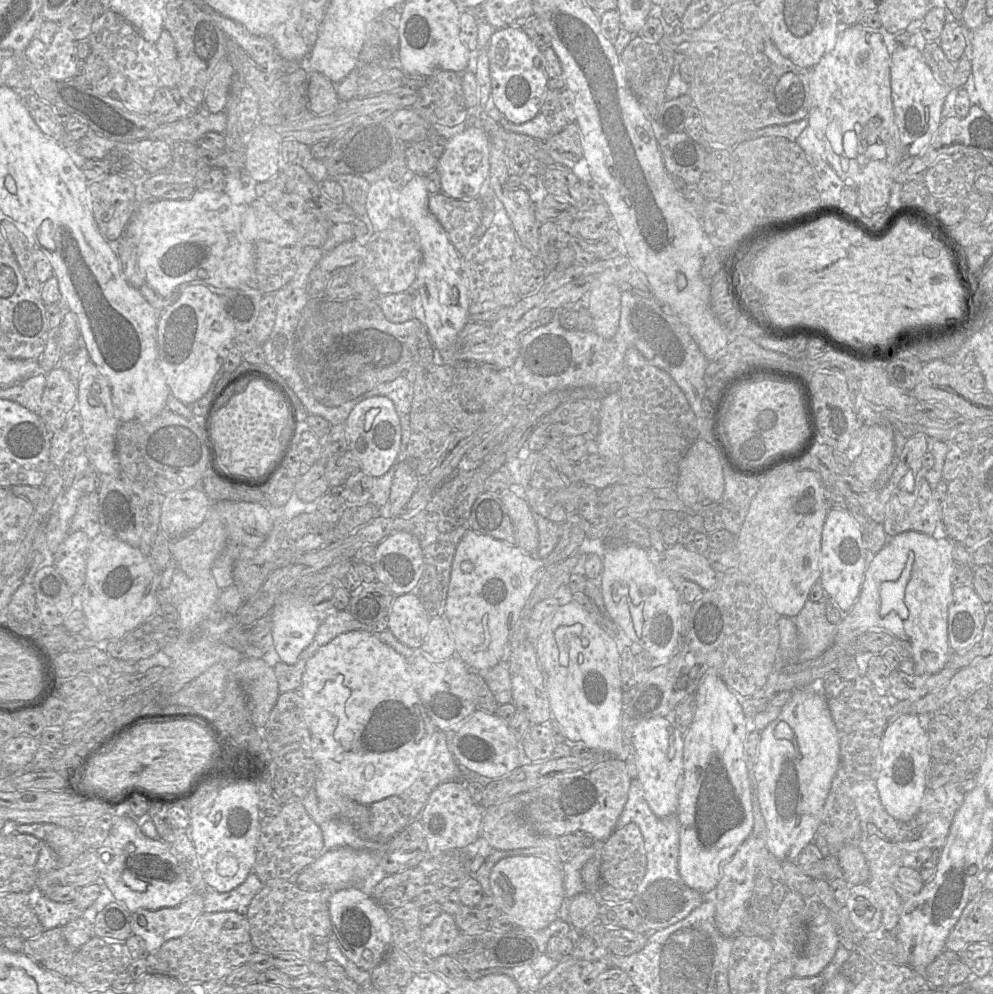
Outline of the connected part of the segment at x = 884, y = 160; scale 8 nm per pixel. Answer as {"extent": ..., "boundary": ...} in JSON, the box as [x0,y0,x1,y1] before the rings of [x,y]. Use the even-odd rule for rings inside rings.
{"extent":[807,25,903,217],"boundary":[[[842,25],[838,34],[837,42],[832,51],[824,55],[821,60],[812,68],[810,90],[811,90],[811,108],[807,116],[808,127],[812,128],[817,138],[823,143],[825,158],[845,183],[852,185],[858,193],[858,205],[861,213],[865,217],[871,217],[873,214],[888,208],[892,188],[895,184],[893,180],[893,170],[903,159],[903,147],[900,141],[898,126],[895,121],[893,101],[891,94],[891,54],[887,50],[881,35],[873,28],[861,28],[856,25]]]}

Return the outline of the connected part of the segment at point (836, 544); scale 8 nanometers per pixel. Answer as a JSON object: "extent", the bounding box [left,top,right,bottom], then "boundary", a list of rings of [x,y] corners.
{"extent":[820,509,866,614],"boundary":[[[829,509],[822,530],[820,583],[843,614],[850,611],[860,595],[866,566],[864,535],[847,509]]]}

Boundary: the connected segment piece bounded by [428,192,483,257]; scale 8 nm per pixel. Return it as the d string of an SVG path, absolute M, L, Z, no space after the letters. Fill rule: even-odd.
M438 192L430 194L428 208L463 257L480 226L483 211L480 198L455 199Z

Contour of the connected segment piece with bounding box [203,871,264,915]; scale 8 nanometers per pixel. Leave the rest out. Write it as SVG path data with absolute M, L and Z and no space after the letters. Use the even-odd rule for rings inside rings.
M252 871L246 880L229 892L217 892L207 887L204 893L204 913L234 911L246 915L249 905L264 883Z

